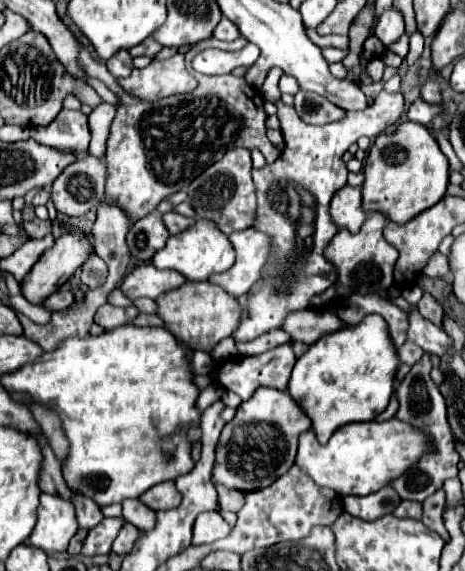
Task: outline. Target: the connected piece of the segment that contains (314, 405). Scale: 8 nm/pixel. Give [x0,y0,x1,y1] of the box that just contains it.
[288,315,398,445]

